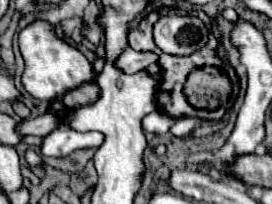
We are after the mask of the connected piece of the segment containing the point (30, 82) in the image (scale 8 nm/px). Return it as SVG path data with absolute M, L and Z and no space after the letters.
M43 19L31 21L21 33L19 33L19 49L25 61L25 71L21 75L21 83L25 91L33 99L55 99L59 95L65 95L67 91L73 91L81 87L83 83L93 83L95 73L87 57L69 41L57 35L55 27Z

